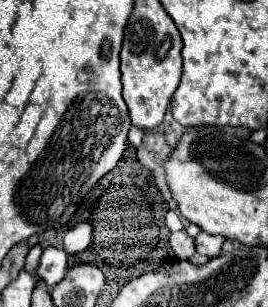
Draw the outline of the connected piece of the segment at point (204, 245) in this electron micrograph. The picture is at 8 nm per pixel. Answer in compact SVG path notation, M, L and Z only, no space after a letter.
M200 231L198 237L196 237L194 241L196 241L196 251L198 251L200 255L216 257L216 255L220 255L220 251L222 251L222 243L224 243L226 239L220 237L220 235L210 235L210 233Z

